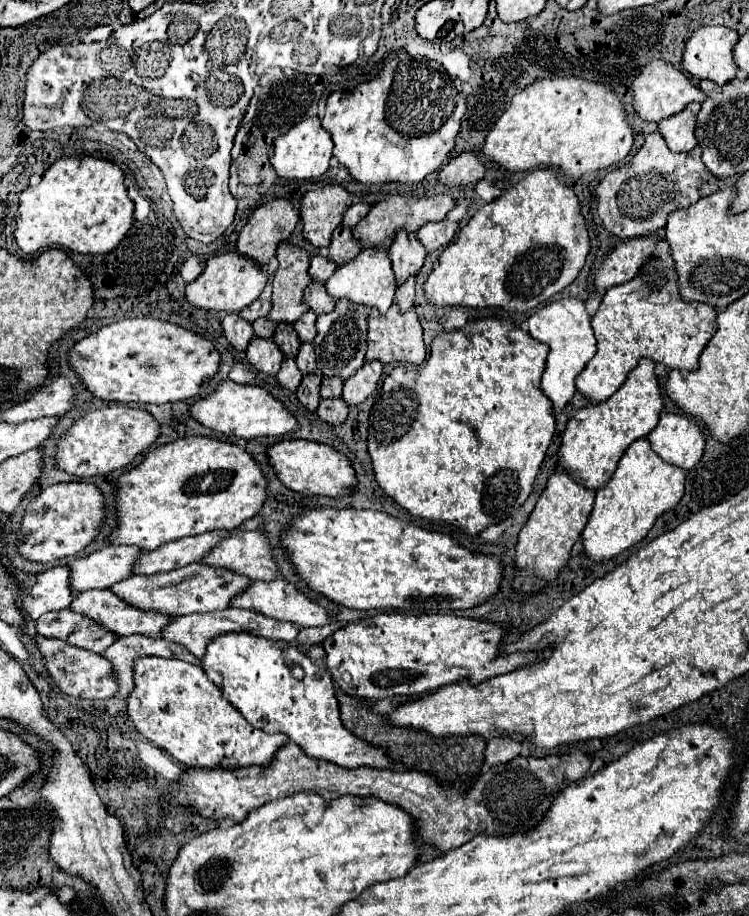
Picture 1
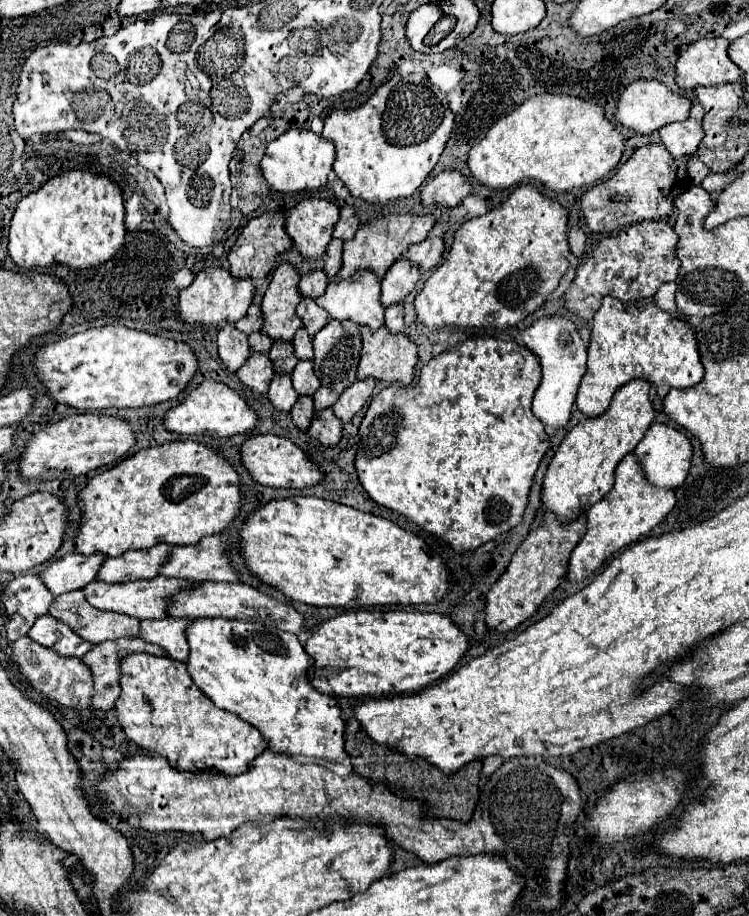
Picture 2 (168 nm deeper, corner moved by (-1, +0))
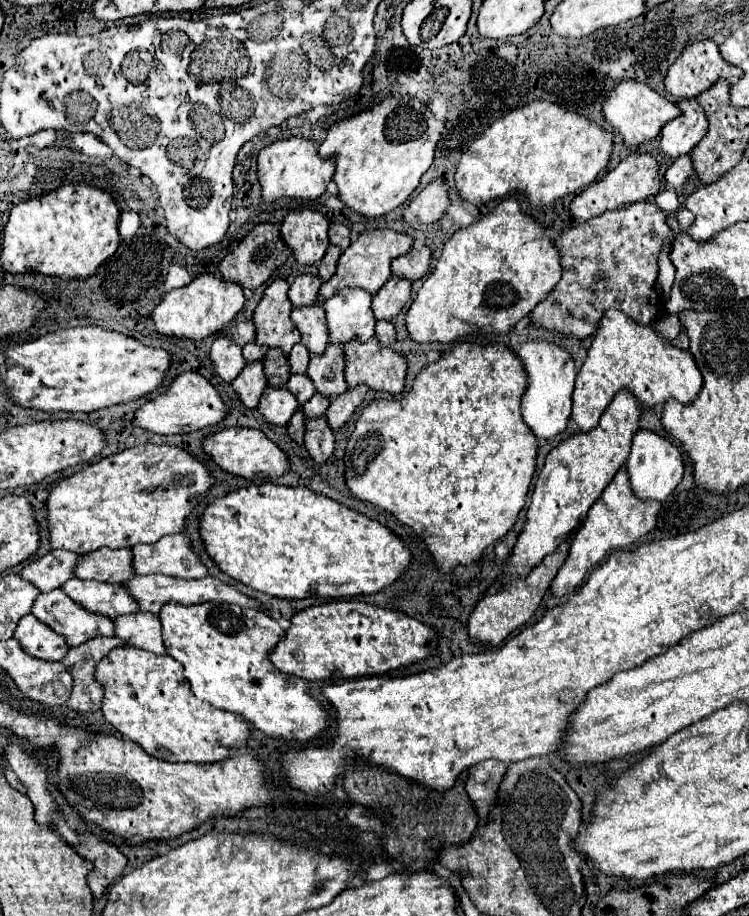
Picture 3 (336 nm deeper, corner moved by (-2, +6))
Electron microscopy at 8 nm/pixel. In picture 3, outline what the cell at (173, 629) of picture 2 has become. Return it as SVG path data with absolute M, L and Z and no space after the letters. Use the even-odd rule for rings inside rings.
M140 611L130 615L120 615L114 619L114 625L116 625L116 637L124 639L128 645L158 653L158 655L166 653L158 615L140 613Z

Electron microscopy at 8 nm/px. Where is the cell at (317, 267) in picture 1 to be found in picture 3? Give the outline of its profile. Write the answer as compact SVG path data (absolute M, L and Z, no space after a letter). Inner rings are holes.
M304 273L304 275L298 275L294 279L294 283L290 285L290 291L288 291L288 297L292 301L294 307L302 307L302 305L314 305L316 299L318 299L318 291L320 291L320 277L318 275L312 275L312 273Z

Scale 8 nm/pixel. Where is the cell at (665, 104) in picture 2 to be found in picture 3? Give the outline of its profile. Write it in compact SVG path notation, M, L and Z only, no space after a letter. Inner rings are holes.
M628 79L628 81L622 81L620 85L616 85L616 89L606 99L602 113L604 113L606 121L622 133L624 143L628 147L638 147L638 143L654 139L668 121L672 121L680 115L680 109L676 103L672 103L664 95L656 93L648 83Z

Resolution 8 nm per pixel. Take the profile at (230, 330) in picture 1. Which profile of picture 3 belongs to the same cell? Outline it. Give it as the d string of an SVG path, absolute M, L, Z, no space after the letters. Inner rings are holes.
M220 335L214 341L214 345L210 349L210 359L216 367L216 373L224 381L232 381L246 365L246 361L242 357L242 347L236 345L230 335Z

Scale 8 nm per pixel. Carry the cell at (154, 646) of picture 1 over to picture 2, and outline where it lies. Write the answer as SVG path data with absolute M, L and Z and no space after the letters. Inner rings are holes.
M139 637L131 639L115 639L103 641L93 645L81 661L89 667L93 675L93 695L91 695L91 709L107 711L113 707L115 699L119 697L119 659L127 653L151 653L163 655L161 647L143 643Z

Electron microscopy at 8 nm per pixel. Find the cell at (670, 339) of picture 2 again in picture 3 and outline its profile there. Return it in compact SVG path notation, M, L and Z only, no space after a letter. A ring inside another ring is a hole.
M608 309L600 319L584 365L580 367L576 377L572 419L578 423L578 429L592 429L604 409L610 405L612 397L624 387L630 389L646 407L666 403L668 399L688 403L702 387L702 373L692 353L674 347L672 341L662 337L652 323L640 325L634 323L632 317L628 317L624 311Z

